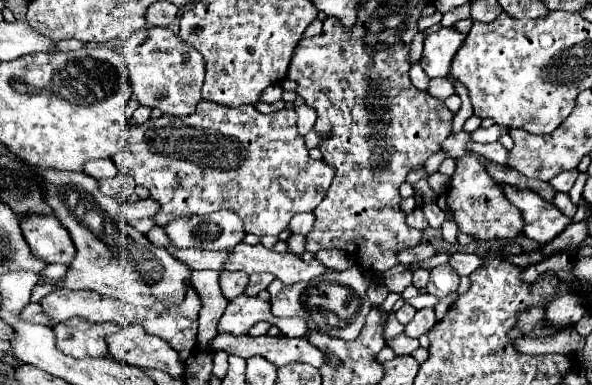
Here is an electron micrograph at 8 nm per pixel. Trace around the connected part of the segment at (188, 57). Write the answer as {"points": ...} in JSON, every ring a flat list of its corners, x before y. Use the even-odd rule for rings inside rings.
{"points":[[145,28,123,40,115,48,127,66,133,94,143,106,159,108,163,114,189,116,201,100,201,86,205,78,203,56,183,44,183,40,171,28]]}

